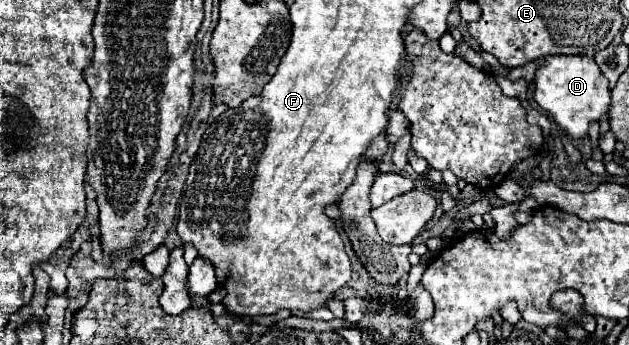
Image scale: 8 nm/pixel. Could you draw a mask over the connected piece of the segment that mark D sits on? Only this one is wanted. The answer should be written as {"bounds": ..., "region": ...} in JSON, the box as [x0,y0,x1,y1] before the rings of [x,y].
{"bounds":[534,55,608,139],"region":[[[546,55],[544,63],[538,65],[534,73],[534,101],[548,111],[548,115],[566,131],[566,135],[572,139],[582,139],[588,133],[590,123],[608,113],[608,79],[588,55]]]}

